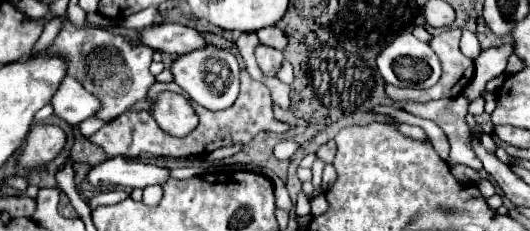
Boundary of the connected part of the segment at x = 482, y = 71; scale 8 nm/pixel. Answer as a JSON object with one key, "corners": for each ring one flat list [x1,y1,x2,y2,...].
{"corners":[[504,44,504,46,498,46,498,48,484,50,474,60,476,72,474,72,474,78,472,78,470,86,466,86,466,90,464,90,464,96,470,96,470,102,484,94,488,80,504,74,506,60,508,60,510,54,512,54,512,44]]}

